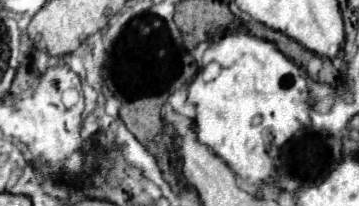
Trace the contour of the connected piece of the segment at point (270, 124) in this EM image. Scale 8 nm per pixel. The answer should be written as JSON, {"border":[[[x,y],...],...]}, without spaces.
{"border":[[[242,28],[242,32],[232,30],[224,36],[220,36],[218,40],[212,40],[204,52],[202,62],[210,62],[210,60],[220,62],[220,66],[222,66],[220,76],[212,82],[204,82],[198,76],[196,82],[190,82],[188,96],[186,96],[186,104],[190,104],[196,112],[194,114],[194,132],[198,136],[198,142],[212,148],[222,160],[228,162],[228,166],[238,176],[248,178],[248,182],[252,182],[252,184],[266,182],[270,176],[270,170],[276,164],[276,160],[268,158],[266,148],[270,144],[276,144],[280,148],[280,144],[288,142],[288,138],[292,138],[300,128],[304,128],[308,124],[311,90],[308,90],[306,80],[300,76],[298,66],[290,58],[286,58],[276,48],[274,42],[256,38],[254,34],[250,34],[244,28]]]}

